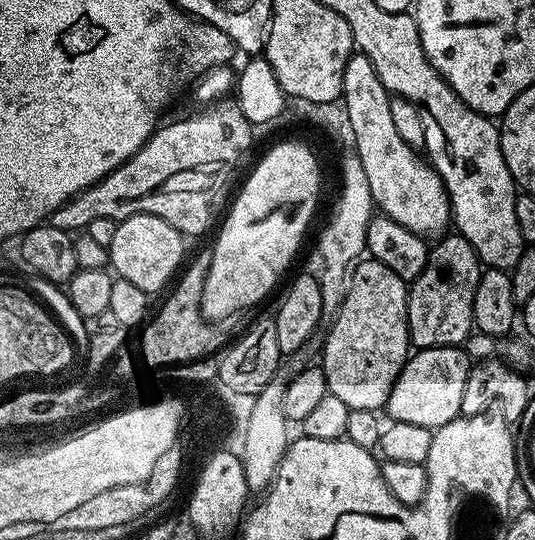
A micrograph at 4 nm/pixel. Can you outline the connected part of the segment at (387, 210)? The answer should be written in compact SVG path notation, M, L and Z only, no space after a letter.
M353 52L352 58L346 63L342 98L346 103L347 114L350 115L351 128L354 130L354 153L359 157L362 167L366 170L366 179L370 182L373 206L383 216L394 219L394 223L402 223L402 227L410 231L421 235L443 234L447 230L444 228L449 228L452 216L452 205L448 202L446 187L431 164L417 150L409 147L406 139L402 139L402 135L398 135L394 127L394 119L390 116L392 97L385 89L382 79L378 79L378 71L374 71L374 63L370 63L370 59L366 59L364 53Z

